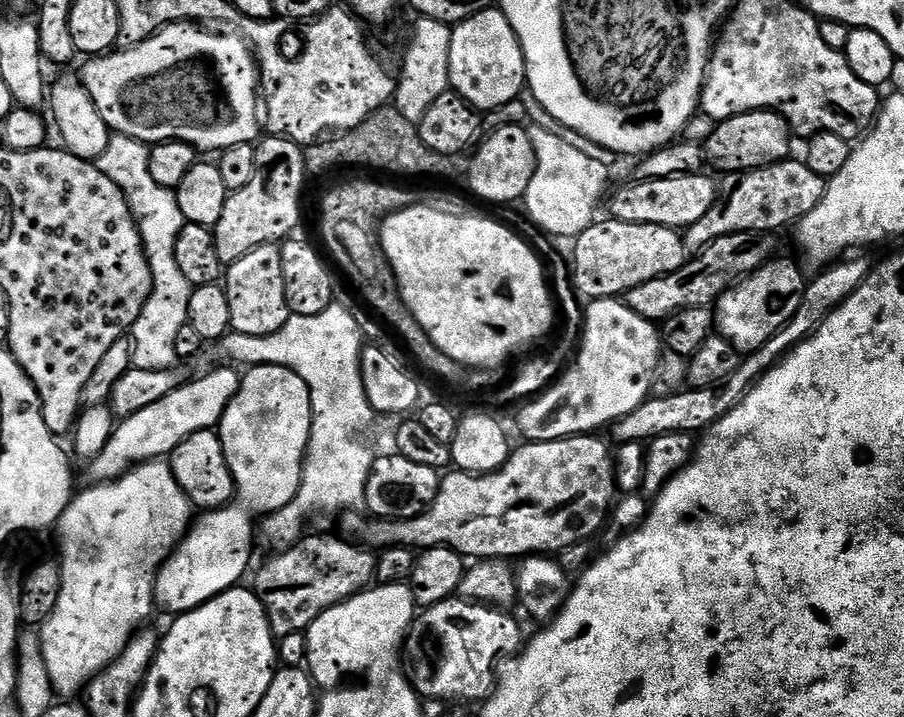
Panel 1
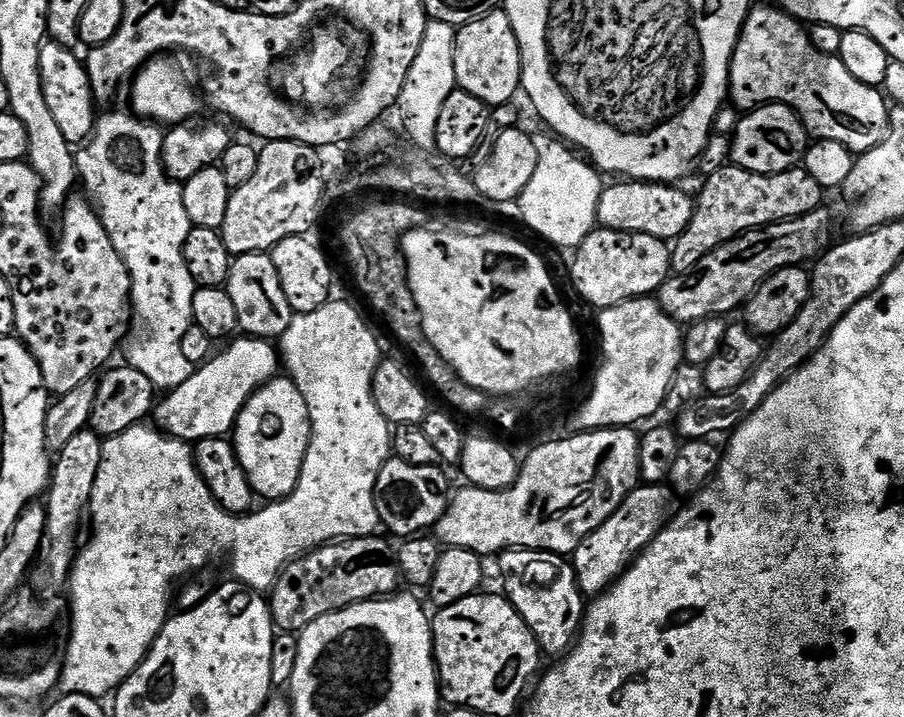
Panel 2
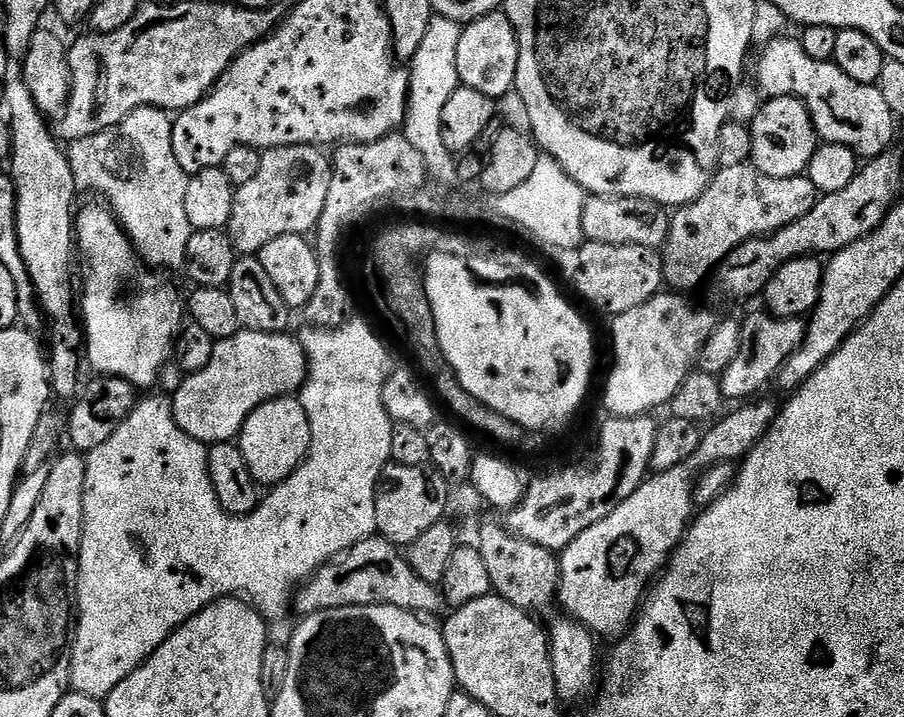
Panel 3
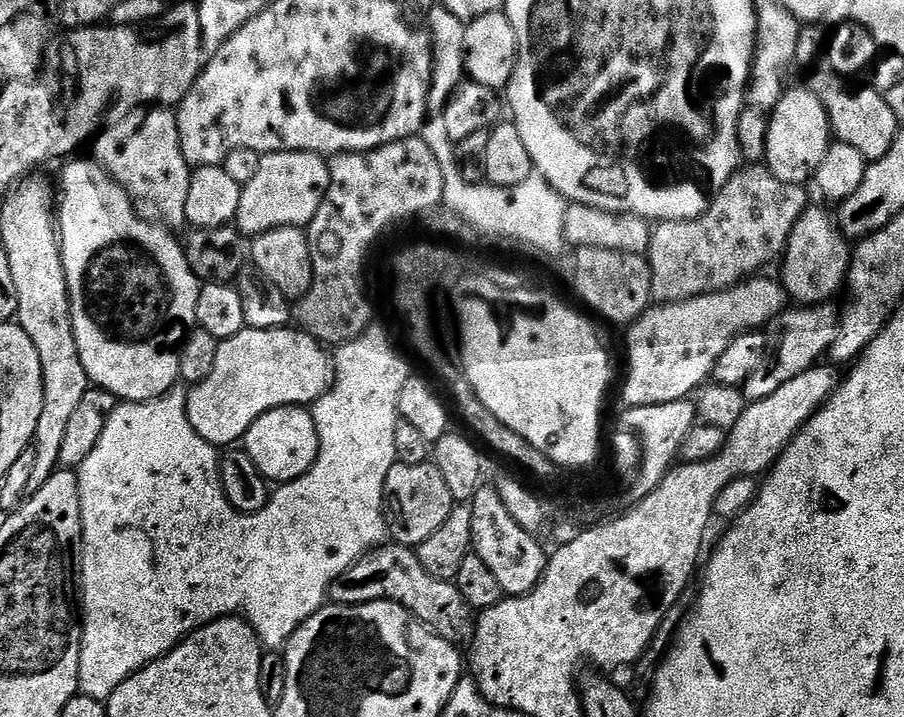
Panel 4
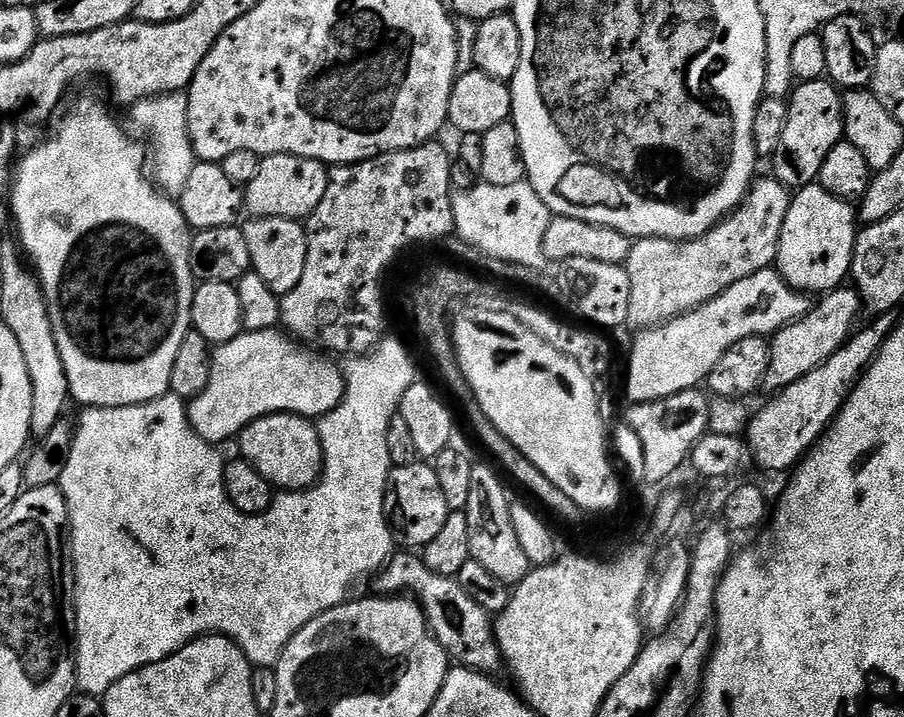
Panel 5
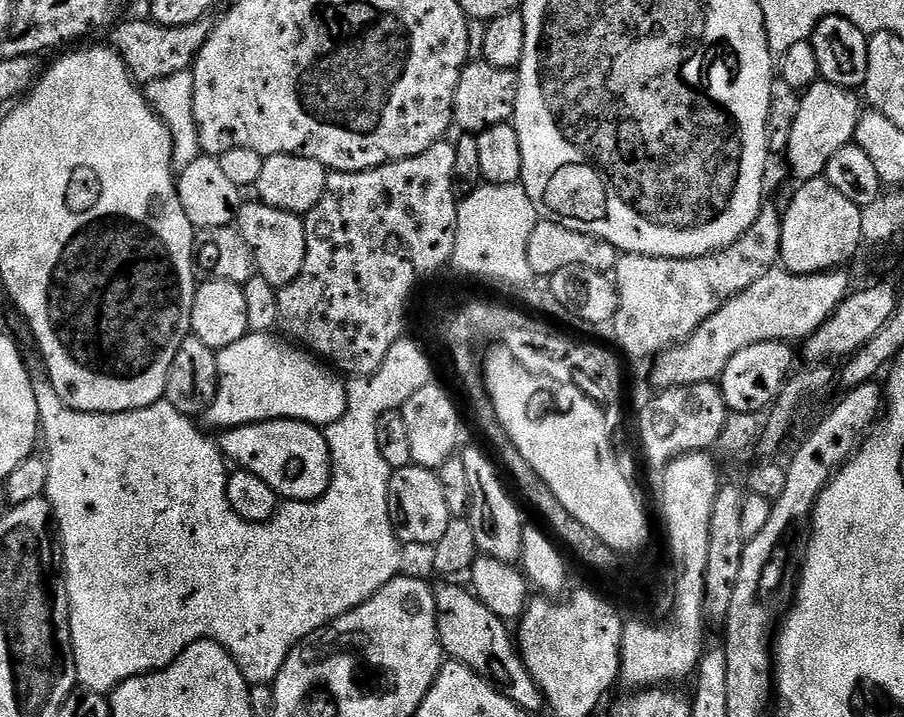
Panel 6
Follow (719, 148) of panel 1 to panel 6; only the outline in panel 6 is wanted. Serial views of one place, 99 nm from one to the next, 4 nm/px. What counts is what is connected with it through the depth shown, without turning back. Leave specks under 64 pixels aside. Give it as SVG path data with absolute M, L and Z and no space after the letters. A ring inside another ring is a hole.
M821 79L811 84L809 88L805 88L800 96L798 114L794 118L794 127L790 133L786 153L789 173L795 179L797 176L797 181L800 182L823 177L830 158L834 158L838 150L853 143L861 115L862 100L855 91L834 86Z

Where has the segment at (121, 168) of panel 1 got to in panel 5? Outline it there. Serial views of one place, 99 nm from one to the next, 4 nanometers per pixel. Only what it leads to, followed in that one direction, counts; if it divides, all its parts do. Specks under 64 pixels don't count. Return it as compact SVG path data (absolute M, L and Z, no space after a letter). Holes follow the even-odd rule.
M187 91L168 92L165 96L151 96L131 105L132 120L148 135L146 152L150 157L150 176L161 192L176 198L190 179L190 170L198 163L188 129Z

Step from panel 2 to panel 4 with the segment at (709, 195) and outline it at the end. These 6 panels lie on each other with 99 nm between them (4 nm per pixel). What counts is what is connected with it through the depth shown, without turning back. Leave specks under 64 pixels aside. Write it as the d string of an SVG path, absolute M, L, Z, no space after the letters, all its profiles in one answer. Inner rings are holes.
M752 162L737 168L730 182L726 182L726 186L722 186L720 193L712 199L710 210L706 210L706 214L697 220L659 221L653 227L646 253L652 275L651 299L662 304L673 304L711 292L723 292L759 273L756 272L759 268L766 267L776 255L779 257L787 249L798 218L810 207L808 190L802 184L782 182L782 178L774 178L772 171L763 163Z

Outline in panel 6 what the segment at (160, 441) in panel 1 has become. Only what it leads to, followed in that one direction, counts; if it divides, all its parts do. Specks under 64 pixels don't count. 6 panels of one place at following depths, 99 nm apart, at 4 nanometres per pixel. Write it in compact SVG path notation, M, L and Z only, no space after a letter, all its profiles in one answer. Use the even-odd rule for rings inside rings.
M249 332L238 342L219 349L216 361L220 381L214 402L206 413L206 420L209 420L216 430L241 428L244 424L257 424L263 420L305 420L307 424L327 426L338 422L338 418L346 414L348 389L345 381L340 381L341 377L313 353L279 335Z

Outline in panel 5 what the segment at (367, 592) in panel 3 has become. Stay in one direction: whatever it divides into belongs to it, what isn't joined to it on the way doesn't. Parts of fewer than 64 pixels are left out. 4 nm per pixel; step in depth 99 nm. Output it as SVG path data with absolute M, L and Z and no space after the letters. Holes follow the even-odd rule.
M400 550L392 559L375 573L376 592L381 596L407 594L415 600L424 611L424 619L428 621L428 629L436 637L436 641L448 653L449 661L461 668L469 668L481 672L483 676L495 677L496 671L504 668L504 655L496 641L496 630L493 617L451 576L434 574L430 566L426 566L423 555L412 550Z

